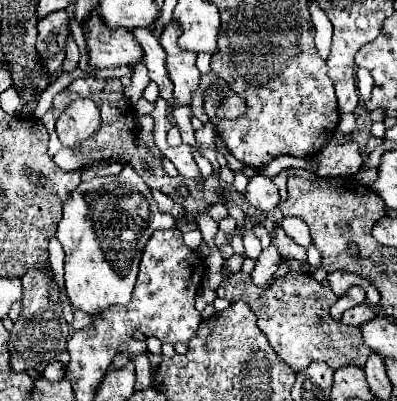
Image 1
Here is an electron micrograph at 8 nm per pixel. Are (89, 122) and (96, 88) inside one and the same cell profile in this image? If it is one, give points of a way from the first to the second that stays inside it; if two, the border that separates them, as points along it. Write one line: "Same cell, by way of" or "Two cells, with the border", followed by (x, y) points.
Two cells, with the border (76, 147), (93, 137), (99, 131), (100, 126), (102, 126), (99, 106), (94, 101), (91, 101), (91, 99), (78, 98), (68, 106), (63, 115)

